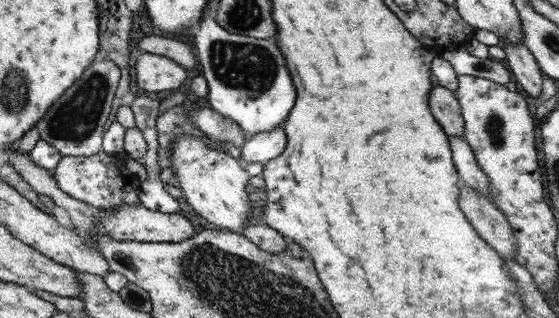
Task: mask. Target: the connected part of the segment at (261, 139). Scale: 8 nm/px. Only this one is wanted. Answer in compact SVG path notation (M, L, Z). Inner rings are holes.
M277 126L274 130L253 135L241 146L241 160L244 164L261 163L268 164L280 154L285 152L288 144L287 134L283 126Z

